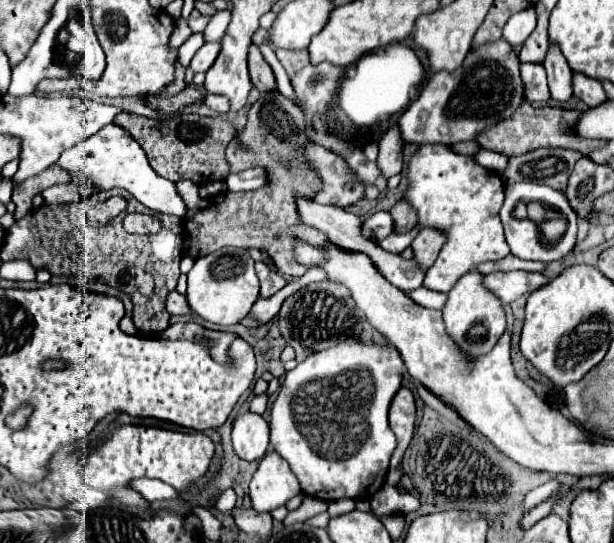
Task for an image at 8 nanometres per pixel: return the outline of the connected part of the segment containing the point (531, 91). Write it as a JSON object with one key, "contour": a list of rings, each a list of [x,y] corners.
{"contour":[[[521,64],[521,80],[525,86],[525,98],[529,102],[549,100],[547,74],[541,64]]]}

